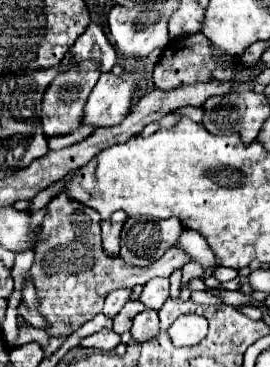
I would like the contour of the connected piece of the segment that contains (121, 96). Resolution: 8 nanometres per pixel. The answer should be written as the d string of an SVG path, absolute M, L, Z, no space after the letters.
M127 72L123 76L101 74L83 108L83 124L93 128L107 128L123 122L131 108L131 96L139 88L143 76Z

